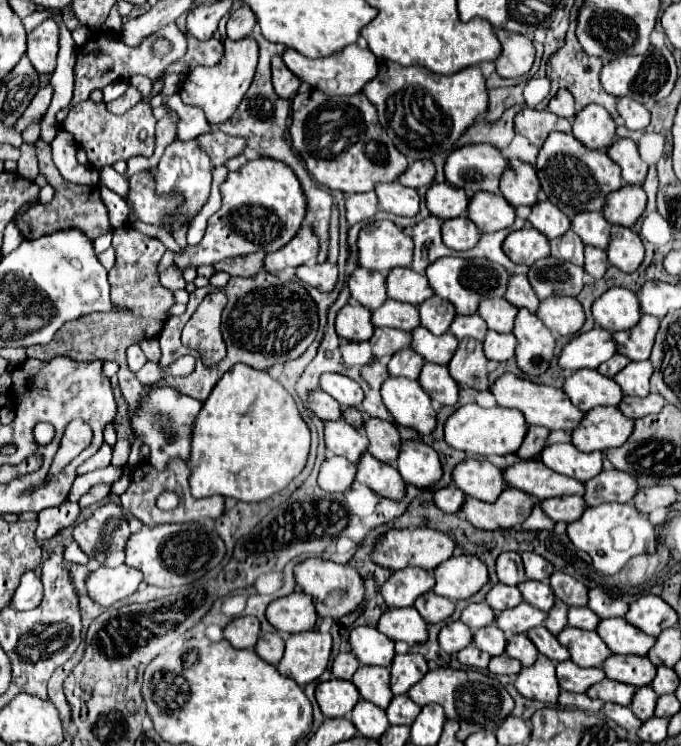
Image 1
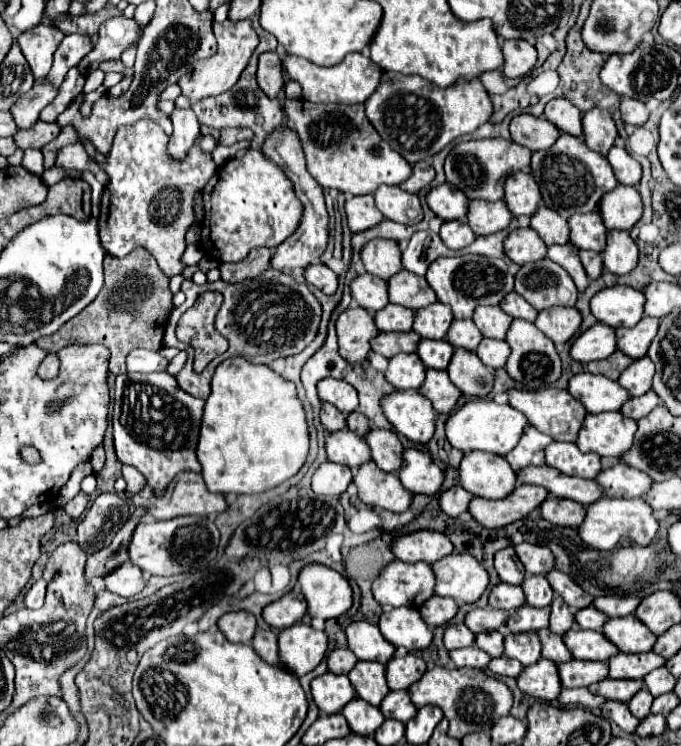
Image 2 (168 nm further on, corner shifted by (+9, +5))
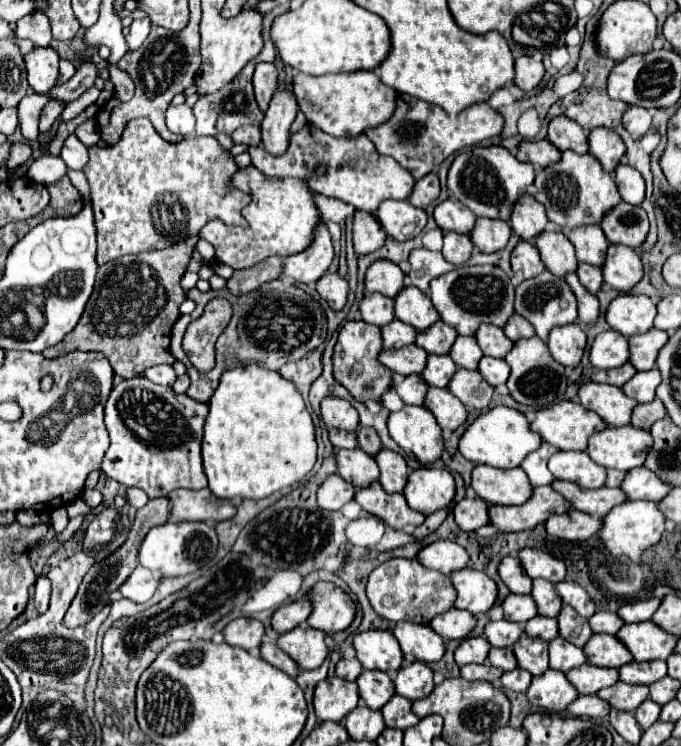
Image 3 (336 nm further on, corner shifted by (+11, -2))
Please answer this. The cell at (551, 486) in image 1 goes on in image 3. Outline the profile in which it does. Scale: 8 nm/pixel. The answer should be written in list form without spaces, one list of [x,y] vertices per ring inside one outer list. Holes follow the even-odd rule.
[[[554,480],[550,486],[556,488],[556,492],[560,492],[566,500],[570,500],[570,504],[576,510],[598,518],[604,518],[616,504],[622,504],[626,500],[620,488],[602,486],[598,490],[588,490],[574,482],[564,482],[564,480]]]

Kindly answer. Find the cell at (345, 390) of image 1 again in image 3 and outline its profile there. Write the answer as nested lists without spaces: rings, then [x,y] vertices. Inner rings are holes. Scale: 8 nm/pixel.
[[[326,396],[324,404],[320,404],[320,414],[328,426],[350,430],[350,432],[354,432],[358,428],[358,412],[344,398]]]

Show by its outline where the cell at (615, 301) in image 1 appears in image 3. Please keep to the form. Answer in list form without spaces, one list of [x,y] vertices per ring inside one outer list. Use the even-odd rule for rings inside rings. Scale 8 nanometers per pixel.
[[[620,294],[610,302],[606,310],[608,326],[624,336],[642,334],[650,330],[654,316],[656,316],[656,304],[648,296]]]

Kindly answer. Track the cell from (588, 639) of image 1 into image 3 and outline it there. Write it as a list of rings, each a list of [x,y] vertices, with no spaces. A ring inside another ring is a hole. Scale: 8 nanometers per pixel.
[[[594,634],[592,640],[582,648],[586,654],[586,662],[602,668],[620,668],[632,660],[628,648],[610,634]]]

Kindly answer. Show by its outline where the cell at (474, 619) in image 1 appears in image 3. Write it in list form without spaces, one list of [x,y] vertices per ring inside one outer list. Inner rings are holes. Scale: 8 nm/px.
[[[490,620],[484,626],[484,638],[494,646],[494,648],[510,648],[520,636],[522,636],[524,628],[516,622],[510,620]]]

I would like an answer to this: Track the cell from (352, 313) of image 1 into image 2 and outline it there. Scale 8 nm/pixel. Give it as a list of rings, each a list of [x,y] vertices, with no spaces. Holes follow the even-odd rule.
[[[348,307],[336,321],[336,333],[342,359],[346,359],[352,367],[360,367],[368,359],[370,339],[374,339],[380,331],[374,325],[370,311],[362,307]]]

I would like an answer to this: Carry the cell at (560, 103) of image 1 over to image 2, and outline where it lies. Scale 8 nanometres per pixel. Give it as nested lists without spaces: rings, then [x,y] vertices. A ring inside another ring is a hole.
[[[564,97],[548,101],[544,109],[544,117],[554,123],[562,133],[570,133],[574,137],[582,135],[582,113]]]

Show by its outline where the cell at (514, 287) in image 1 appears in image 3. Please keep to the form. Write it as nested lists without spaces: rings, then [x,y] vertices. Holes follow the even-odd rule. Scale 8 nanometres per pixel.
[[[514,312],[514,314],[508,318],[508,324],[504,326],[504,334],[506,334],[512,342],[516,342],[516,340],[520,340],[520,338],[530,338],[530,336],[534,336],[536,330],[532,328],[532,324],[528,324],[528,320],[524,320],[524,316],[520,316],[520,314]]]

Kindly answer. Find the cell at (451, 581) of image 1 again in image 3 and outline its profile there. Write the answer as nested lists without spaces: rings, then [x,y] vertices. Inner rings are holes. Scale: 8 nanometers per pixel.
[[[470,566],[452,572],[450,580],[452,580],[452,586],[456,588],[454,608],[468,610],[474,616],[490,610],[498,596],[496,582],[490,580],[484,572],[474,570]]]

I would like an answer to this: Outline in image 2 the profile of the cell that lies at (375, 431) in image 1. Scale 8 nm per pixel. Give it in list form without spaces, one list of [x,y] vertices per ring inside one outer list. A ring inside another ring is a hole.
[[[372,429],[366,435],[366,443],[372,449],[372,459],[374,463],[386,471],[386,473],[396,473],[402,467],[402,443],[394,431],[384,431],[384,429]]]

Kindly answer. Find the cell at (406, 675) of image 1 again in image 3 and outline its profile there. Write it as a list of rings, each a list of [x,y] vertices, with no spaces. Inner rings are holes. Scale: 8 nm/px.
[[[412,662],[408,666],[402,666],[394,680],[396,694],[406,696],[408,700],[420,700],[432,692],[432,670],[424,662]]]

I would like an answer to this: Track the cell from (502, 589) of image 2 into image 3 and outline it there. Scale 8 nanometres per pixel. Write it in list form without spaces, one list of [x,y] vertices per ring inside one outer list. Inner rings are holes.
[[[508,594],[506,600],[502,602],[502,610],[504,618],[510,622],[528,622],[538,614],[532,596],[520,596],[520,594]]]

